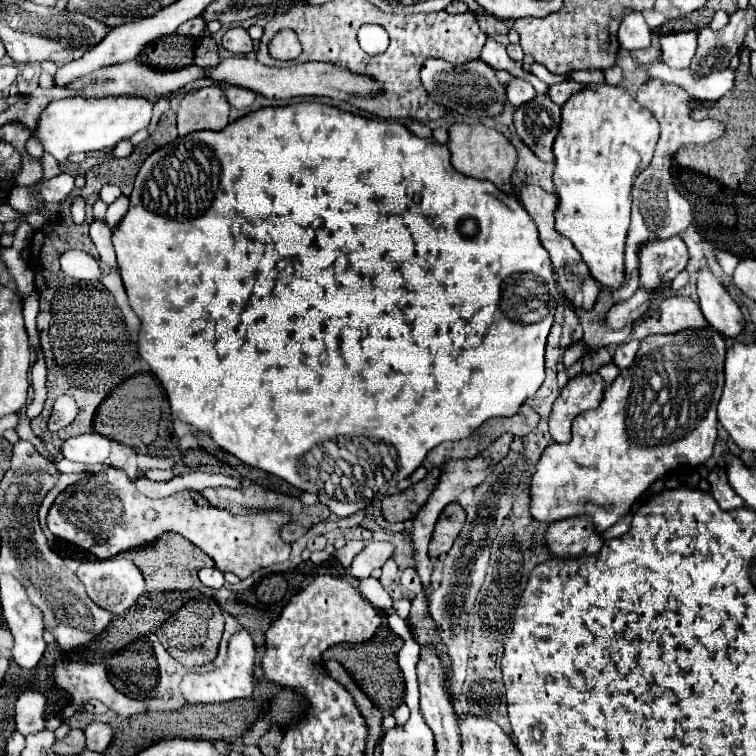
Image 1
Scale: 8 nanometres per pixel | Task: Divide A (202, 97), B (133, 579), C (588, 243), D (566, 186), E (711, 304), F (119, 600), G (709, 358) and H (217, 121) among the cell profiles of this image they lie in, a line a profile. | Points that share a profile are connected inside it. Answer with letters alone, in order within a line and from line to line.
A H
B F
C D
E
G

